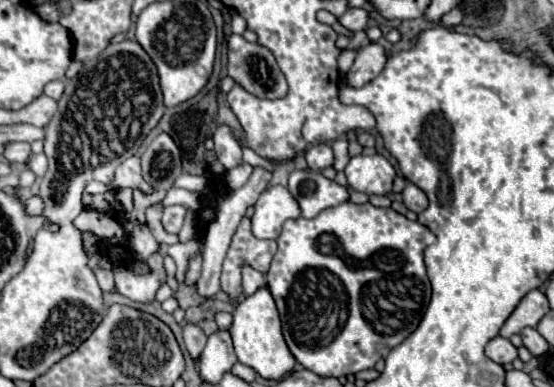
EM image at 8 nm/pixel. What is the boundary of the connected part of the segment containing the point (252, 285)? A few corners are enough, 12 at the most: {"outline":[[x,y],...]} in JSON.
{"outline":[[243,267],[243,289],[249,297],[265,285],[263,273]]}

